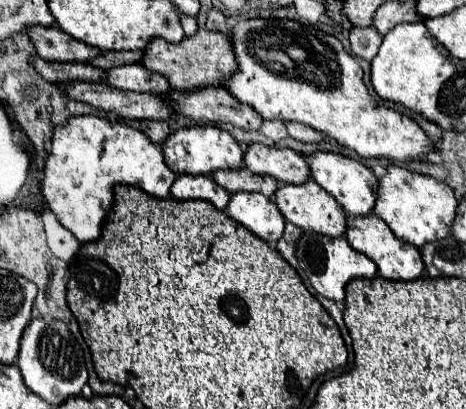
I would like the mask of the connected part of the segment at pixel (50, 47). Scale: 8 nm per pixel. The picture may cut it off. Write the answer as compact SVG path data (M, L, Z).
M31 27L29 37L35 43L37 55L41 59L45 59L45 61L51 61L51 63L89 63L89 59L95 59L95 55L101 53L101 49L89 47L89 45L69 37L59 27Z

